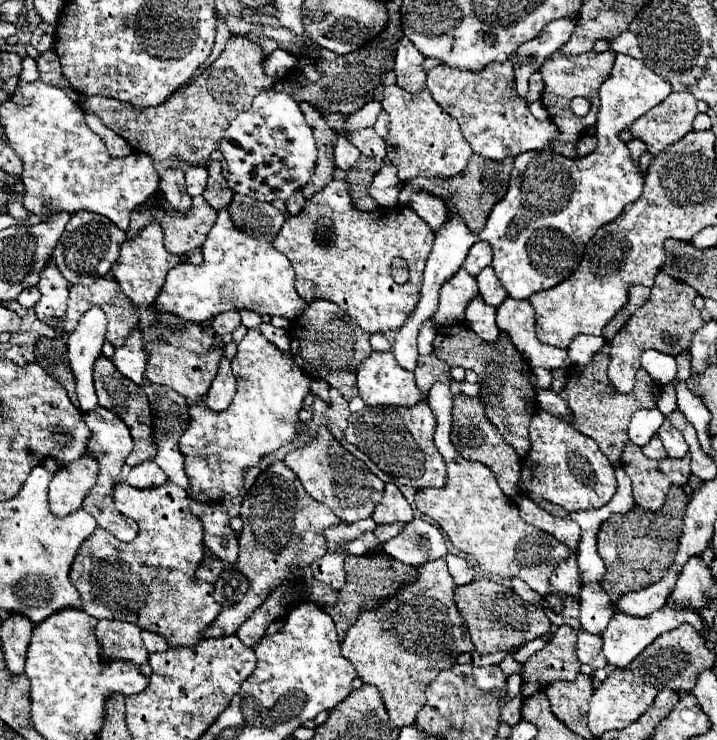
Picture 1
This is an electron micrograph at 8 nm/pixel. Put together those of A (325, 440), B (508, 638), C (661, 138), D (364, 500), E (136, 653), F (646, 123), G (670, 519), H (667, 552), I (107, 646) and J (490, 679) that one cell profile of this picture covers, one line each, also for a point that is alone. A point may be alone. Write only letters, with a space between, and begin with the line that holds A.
A D
B
C F
E I
G H
J

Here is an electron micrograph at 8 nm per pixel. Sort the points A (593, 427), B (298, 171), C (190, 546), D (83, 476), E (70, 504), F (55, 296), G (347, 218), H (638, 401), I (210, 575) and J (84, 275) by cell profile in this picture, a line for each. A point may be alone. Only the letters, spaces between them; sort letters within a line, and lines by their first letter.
A H
B
C
D E
F
G
I
J

